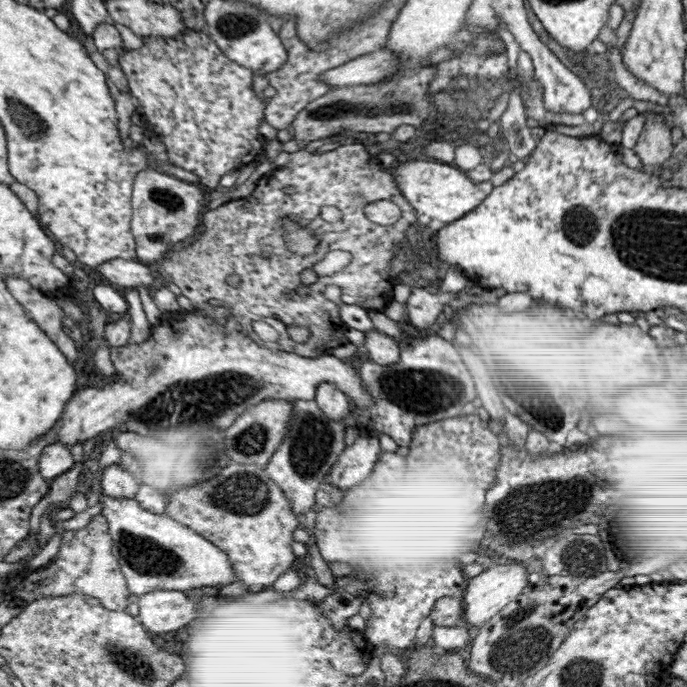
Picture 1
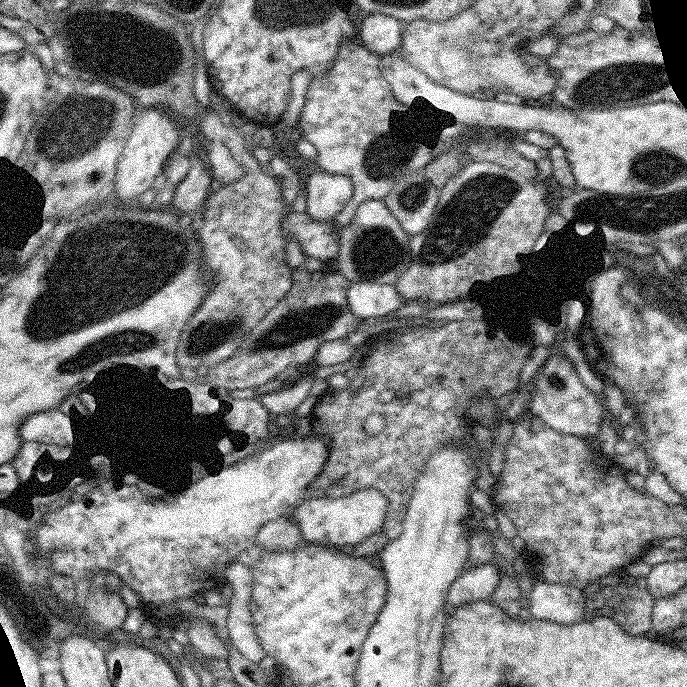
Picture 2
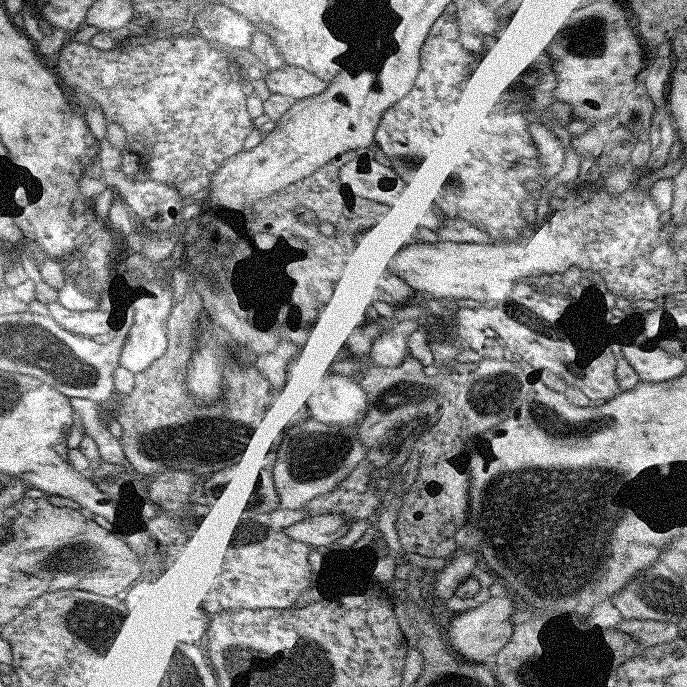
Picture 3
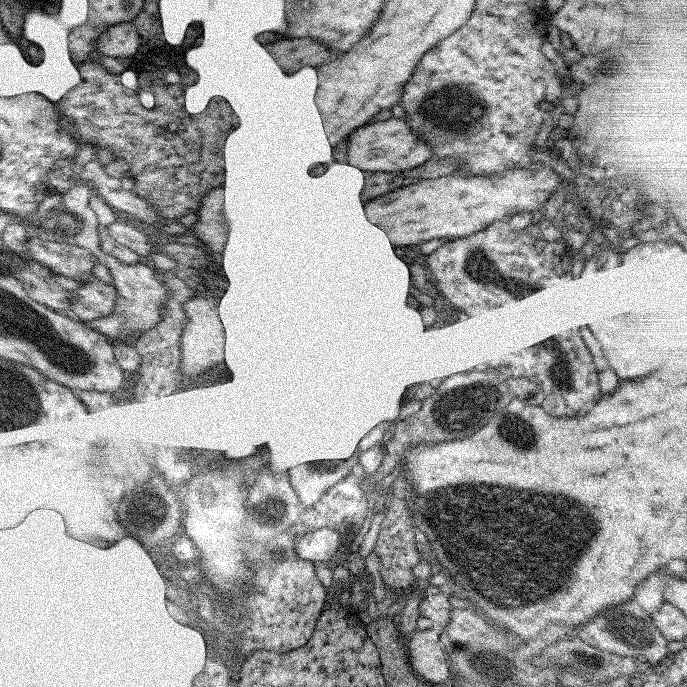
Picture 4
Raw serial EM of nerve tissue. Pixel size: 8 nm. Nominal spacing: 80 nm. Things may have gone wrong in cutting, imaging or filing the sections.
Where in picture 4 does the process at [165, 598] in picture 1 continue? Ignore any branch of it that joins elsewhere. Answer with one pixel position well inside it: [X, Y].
[208, 676]

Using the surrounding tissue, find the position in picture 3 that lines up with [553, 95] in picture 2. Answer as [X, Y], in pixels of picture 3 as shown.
[28, 492]

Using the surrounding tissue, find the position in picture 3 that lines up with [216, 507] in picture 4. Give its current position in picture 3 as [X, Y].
[179, 485]

